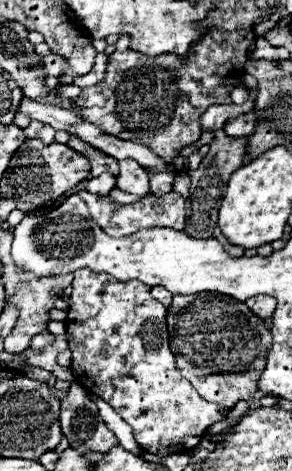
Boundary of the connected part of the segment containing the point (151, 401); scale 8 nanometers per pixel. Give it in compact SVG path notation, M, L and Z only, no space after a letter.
M80 269L74 273L74 291L70 295L70 311L66 319L68 345L72 351L72 373L76 381L92 395L104 399L132 429L136 443L154 455L190 453L216 421L224 421L228 411L222 405L204 401L188 379L176 369L170 351L170 335L166 327L166 307L150 295L150 287L140 281L118 281L108 273Z

